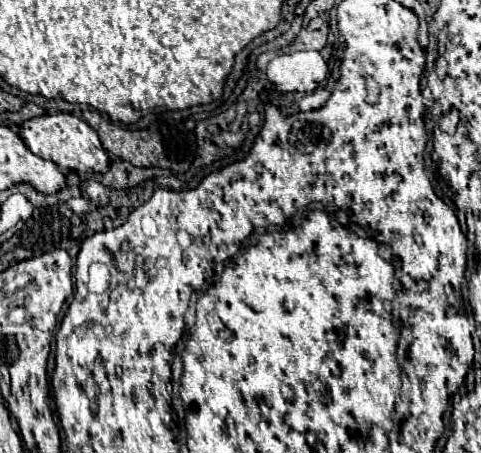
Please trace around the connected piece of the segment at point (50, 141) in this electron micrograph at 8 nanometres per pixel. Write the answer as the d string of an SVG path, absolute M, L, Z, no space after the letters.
M55 112L55 114L43 114L39 118L31 118L31 120L23 122L21 138L33 154L37 154L45 160L51 160L65 170L99 172L99 174L105 174L109 170L111 160L109 160L107 150L103 150L97 132L85 120L81 120L73 114Z

